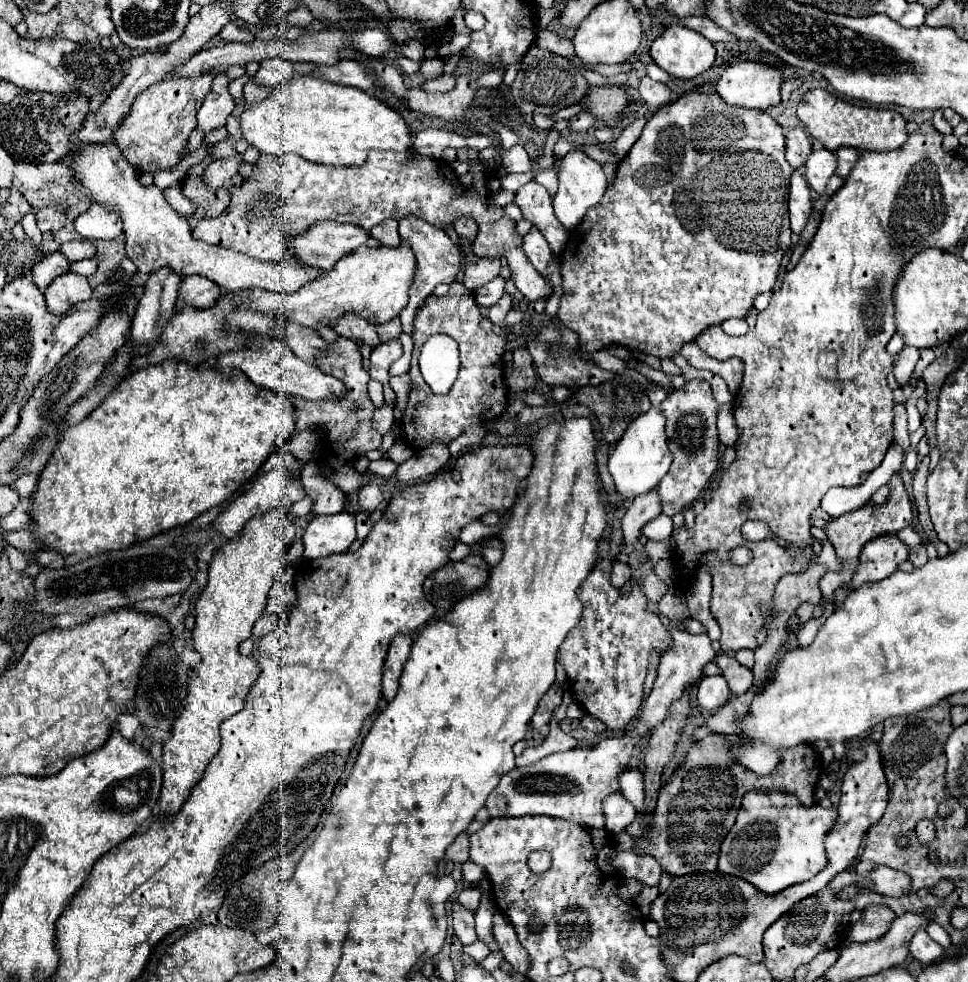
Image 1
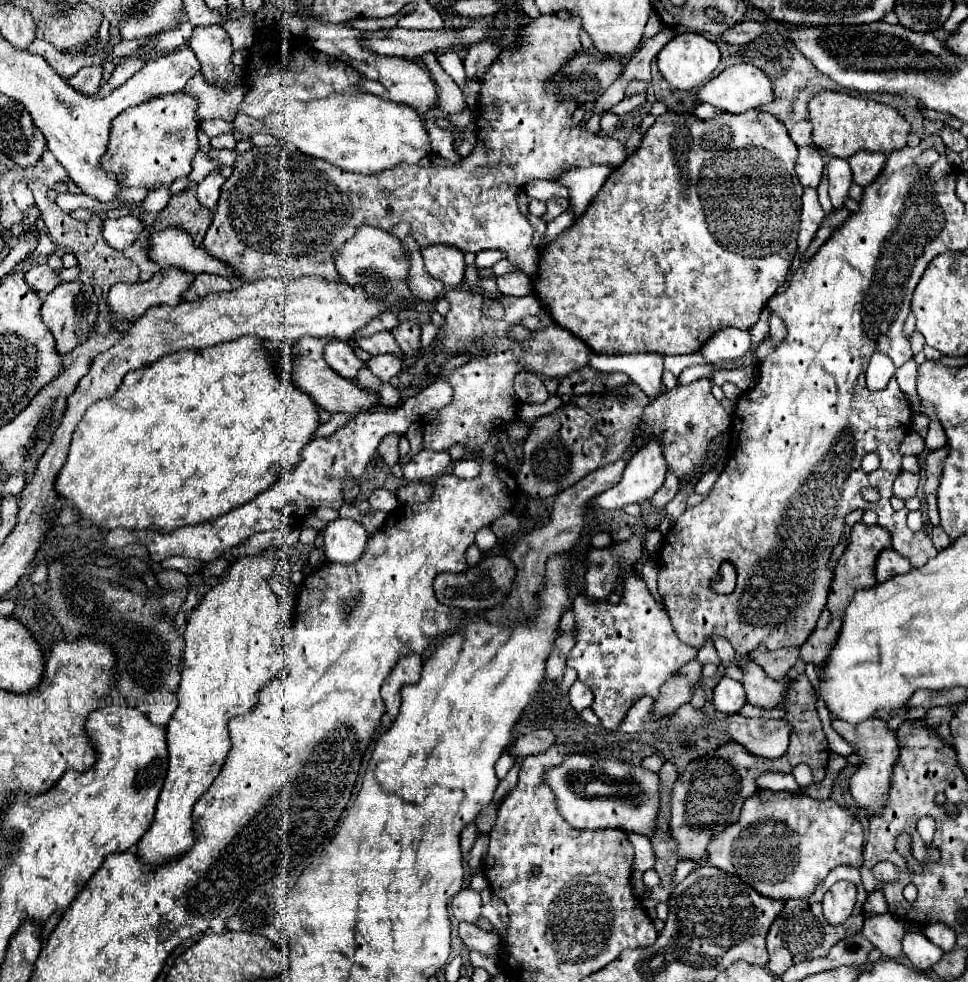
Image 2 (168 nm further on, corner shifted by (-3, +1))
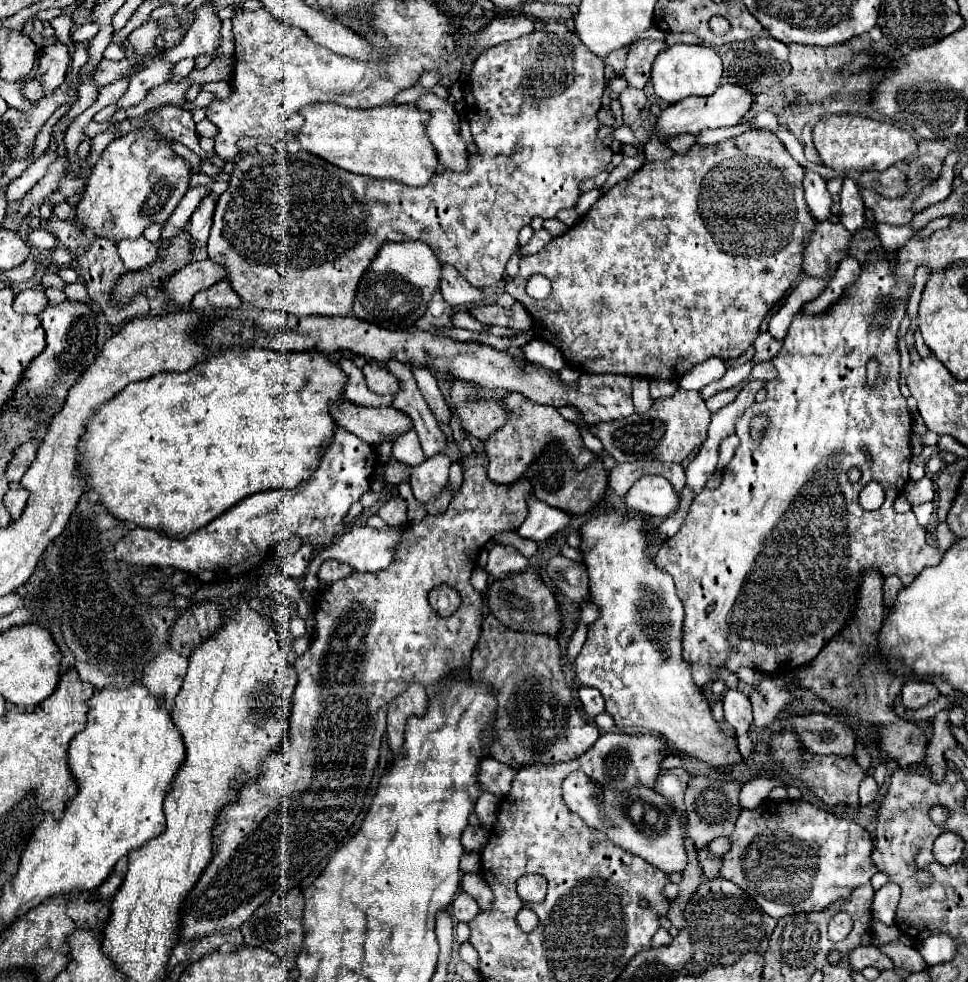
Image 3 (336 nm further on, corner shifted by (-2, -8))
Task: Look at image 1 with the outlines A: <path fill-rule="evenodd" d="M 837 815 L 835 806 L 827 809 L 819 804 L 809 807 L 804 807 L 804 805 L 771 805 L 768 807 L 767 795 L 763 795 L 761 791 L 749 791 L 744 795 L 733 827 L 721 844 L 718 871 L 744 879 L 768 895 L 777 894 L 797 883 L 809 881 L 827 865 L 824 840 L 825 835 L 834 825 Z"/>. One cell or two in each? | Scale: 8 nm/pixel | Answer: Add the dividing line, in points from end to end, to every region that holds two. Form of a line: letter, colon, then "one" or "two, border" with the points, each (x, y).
A: one

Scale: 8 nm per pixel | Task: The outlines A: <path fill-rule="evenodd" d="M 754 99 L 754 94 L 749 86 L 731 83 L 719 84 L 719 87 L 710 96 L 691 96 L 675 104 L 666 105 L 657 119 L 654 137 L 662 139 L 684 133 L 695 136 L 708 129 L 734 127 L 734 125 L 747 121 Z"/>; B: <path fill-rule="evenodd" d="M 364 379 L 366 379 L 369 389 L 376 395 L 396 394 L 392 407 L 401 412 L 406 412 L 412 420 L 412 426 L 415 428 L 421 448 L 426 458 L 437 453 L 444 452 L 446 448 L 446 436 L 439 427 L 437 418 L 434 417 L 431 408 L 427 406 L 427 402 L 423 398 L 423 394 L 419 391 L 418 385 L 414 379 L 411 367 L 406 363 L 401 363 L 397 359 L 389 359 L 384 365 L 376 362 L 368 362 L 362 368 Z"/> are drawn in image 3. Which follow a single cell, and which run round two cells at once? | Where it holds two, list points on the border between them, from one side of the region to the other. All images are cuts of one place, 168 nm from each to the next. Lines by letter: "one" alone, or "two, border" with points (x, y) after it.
A: one
B: two, border (382, 365), (397, 379), (397, 394)

